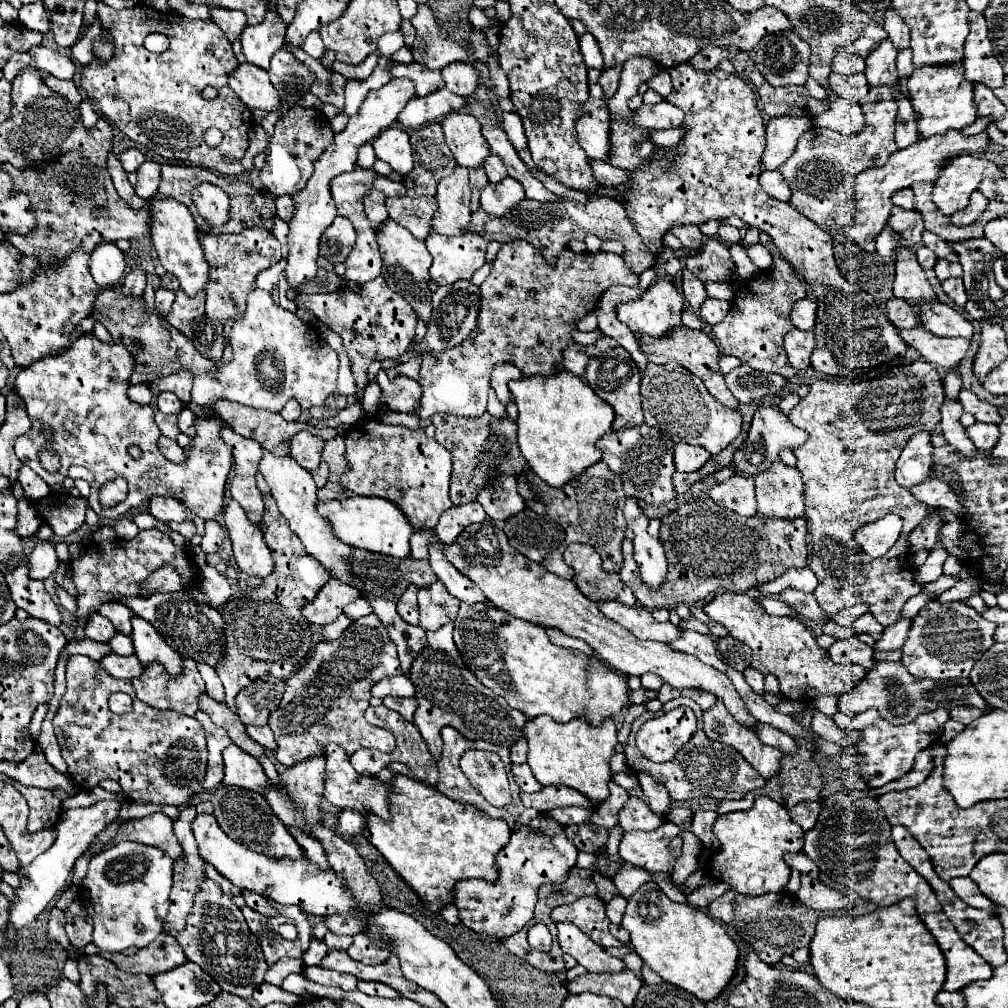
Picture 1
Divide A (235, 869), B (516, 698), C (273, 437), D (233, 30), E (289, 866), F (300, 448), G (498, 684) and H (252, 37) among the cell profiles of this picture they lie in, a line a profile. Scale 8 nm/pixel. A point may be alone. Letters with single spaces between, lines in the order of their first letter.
A E
B G
C
D
F
H

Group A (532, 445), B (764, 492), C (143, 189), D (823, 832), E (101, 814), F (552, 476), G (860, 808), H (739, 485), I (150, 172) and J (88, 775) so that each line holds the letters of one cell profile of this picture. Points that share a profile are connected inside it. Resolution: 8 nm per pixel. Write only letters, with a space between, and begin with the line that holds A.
A F
B
C I
D G
E
H
J

